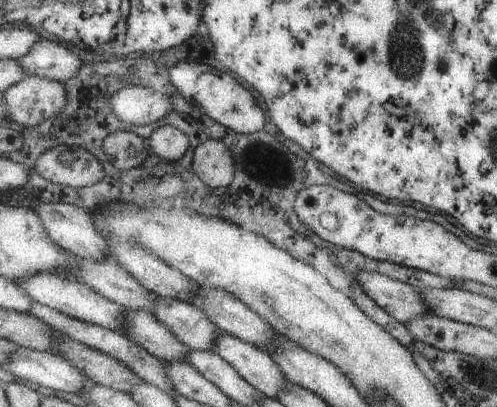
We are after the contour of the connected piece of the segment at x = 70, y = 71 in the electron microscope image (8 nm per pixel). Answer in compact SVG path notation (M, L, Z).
M45 39L35 43L33 49L18 61L29 76L47 77L66 85L67 79L77 77L79 69L83 67L83 61L77 53L73 53L61 43L53 43Z

